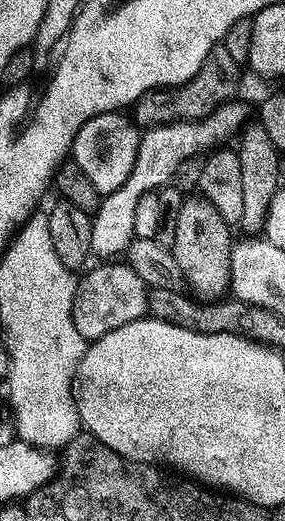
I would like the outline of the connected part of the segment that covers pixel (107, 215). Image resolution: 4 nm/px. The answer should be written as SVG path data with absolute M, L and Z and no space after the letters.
M239 102L224 103L218 110L210 112L204 119L182 119L179 123L167 123L161 127L149 127L140 136L138 157L134 161L134 169L130 169L130 177L116 191L103 196L100 207L92 216L90 229L90 245L92 255L104 261L121 256L127 245L134 238L134 209L136 202L147 191L157 189L173 182L172 174L187 159L195 155L203 156L213 149L219 148L228 138L235 136L245 126L244 111Z

